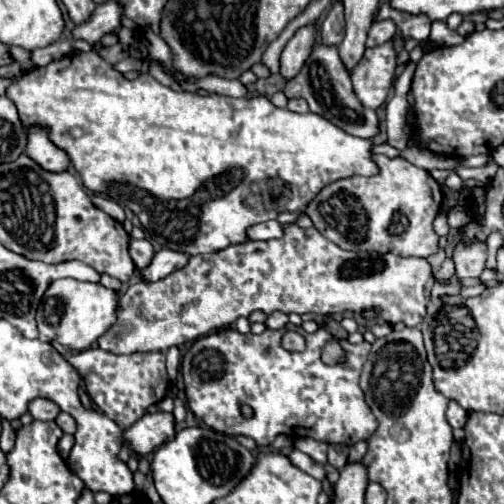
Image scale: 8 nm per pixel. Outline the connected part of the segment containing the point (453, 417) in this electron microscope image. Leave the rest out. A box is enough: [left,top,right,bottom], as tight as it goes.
[447,400,467,428]

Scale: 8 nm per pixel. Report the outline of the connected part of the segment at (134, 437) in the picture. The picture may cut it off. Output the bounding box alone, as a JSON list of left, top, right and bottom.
[123,412,175,456]

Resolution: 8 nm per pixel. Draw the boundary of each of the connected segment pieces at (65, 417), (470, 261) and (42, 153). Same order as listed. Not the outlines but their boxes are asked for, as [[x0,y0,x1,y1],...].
[[55,412,77,434],[453,242,487,278],[25,124,69,172]]

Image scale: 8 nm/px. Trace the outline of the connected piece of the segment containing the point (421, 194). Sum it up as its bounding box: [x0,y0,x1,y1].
[307,154,443,258]

